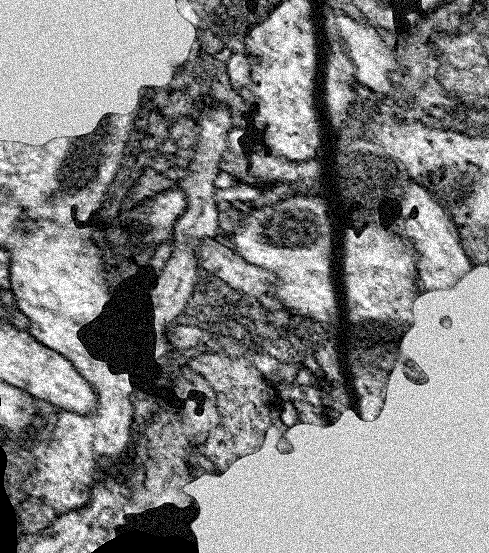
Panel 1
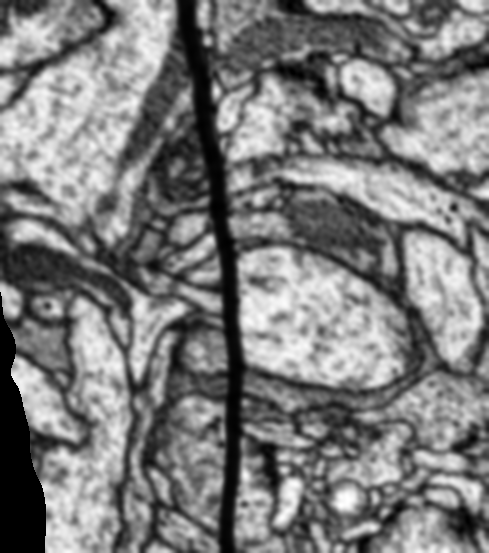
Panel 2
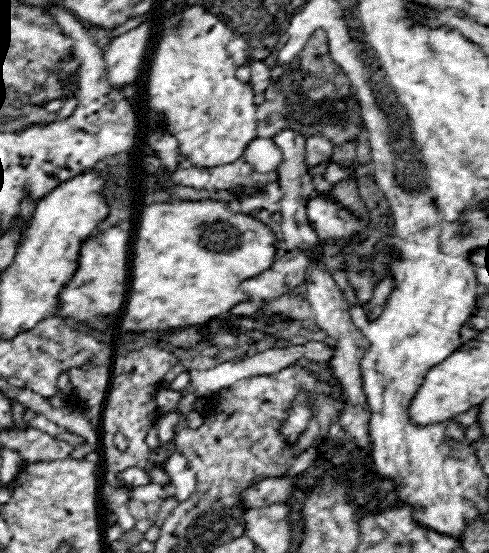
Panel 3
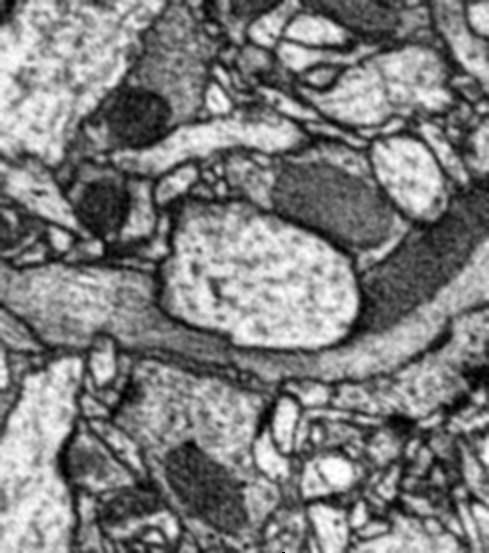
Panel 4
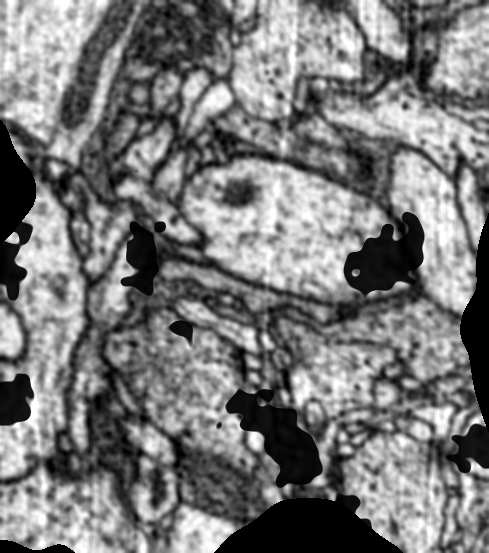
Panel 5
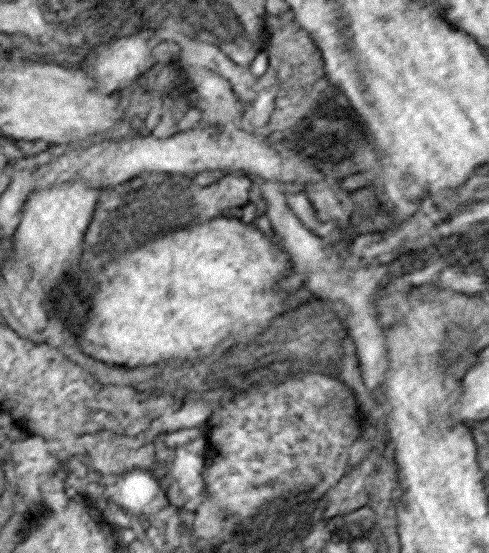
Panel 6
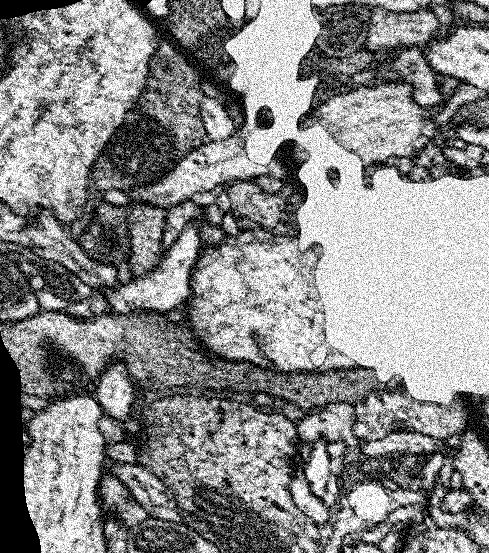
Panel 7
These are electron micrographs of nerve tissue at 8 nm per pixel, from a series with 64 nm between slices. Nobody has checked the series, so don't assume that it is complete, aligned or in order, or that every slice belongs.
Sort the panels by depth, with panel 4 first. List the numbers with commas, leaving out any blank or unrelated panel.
4, 7, 6, 2, 5, 3, 1

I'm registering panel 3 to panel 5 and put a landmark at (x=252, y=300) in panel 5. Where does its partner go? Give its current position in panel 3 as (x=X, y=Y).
(x=197, y=345)

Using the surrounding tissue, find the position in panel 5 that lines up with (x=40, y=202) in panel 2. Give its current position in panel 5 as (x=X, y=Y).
(x=5, y=108)

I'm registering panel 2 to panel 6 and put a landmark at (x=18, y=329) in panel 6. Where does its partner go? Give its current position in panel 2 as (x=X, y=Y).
(x=463, y=357)

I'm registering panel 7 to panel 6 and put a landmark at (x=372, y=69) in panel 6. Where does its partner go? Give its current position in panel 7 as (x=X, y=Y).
(x=96, y=94)

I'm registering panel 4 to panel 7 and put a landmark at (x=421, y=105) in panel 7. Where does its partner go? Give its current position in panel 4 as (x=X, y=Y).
(x=465, y=66)

